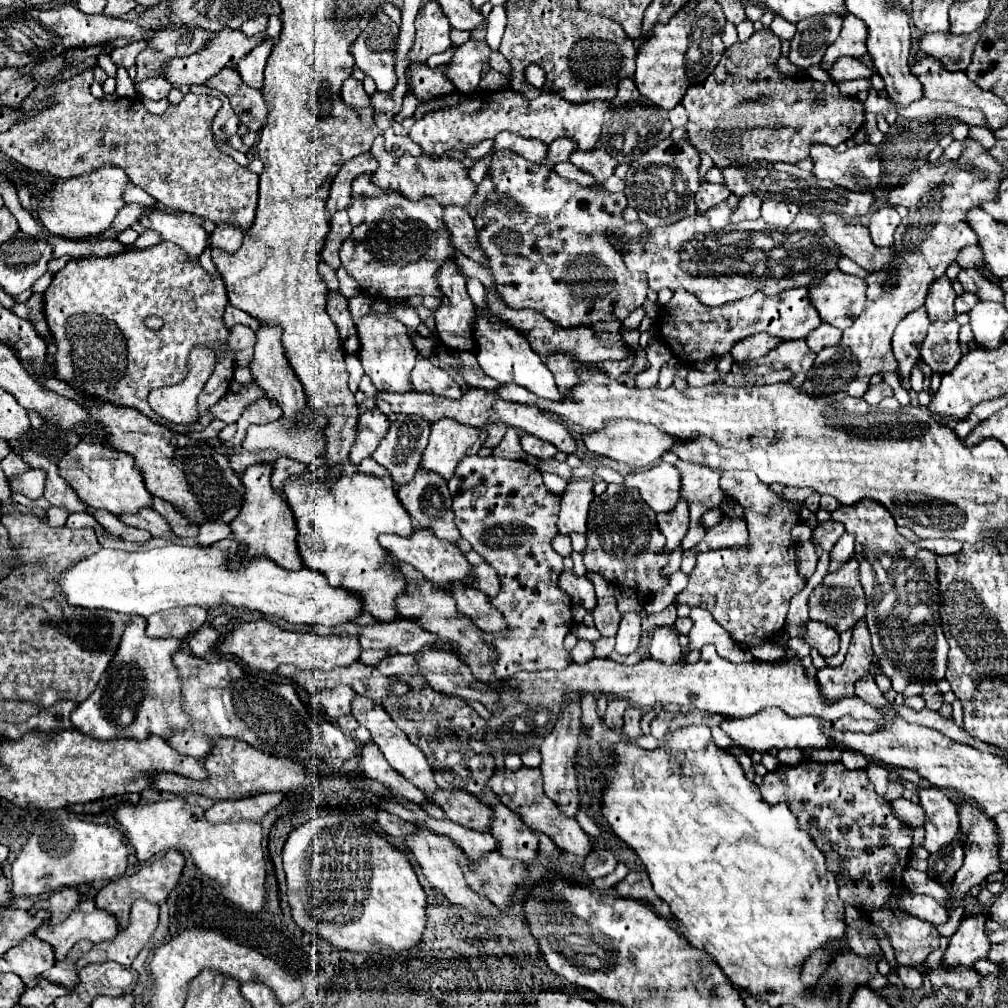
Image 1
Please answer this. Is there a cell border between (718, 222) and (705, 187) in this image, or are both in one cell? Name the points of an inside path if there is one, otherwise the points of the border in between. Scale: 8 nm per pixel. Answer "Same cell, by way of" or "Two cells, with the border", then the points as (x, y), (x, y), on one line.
Two cells, with the border (706, 215), (708, 213), (708, 210), (715, 208), (718, 204), (721, 204), (722, 202), (725, 202), (731, 196), (731, 194)

